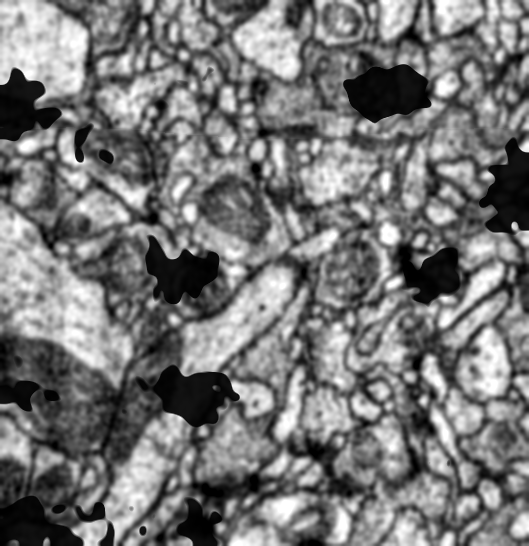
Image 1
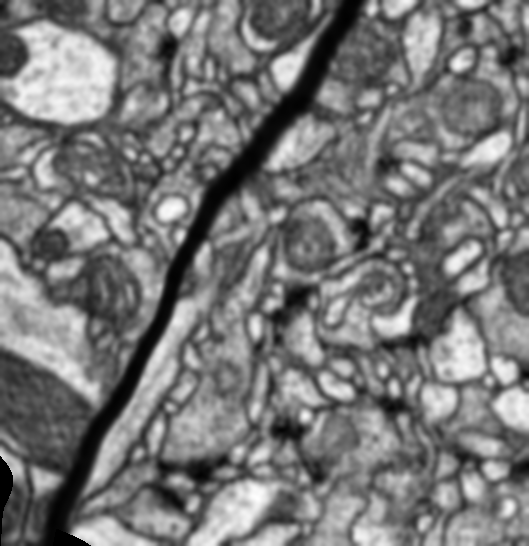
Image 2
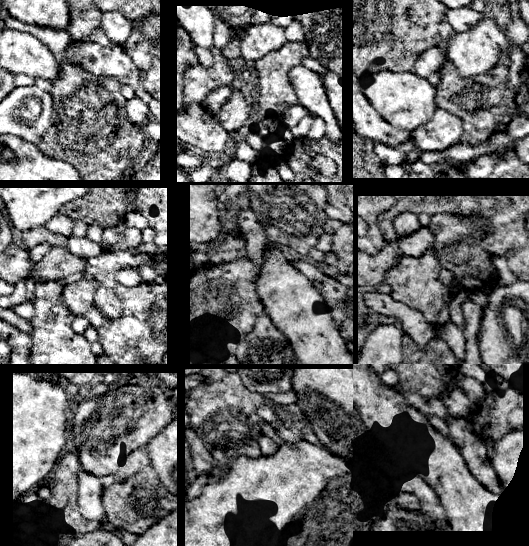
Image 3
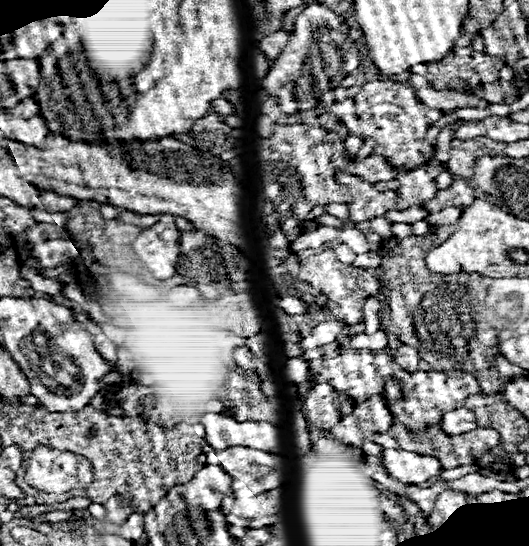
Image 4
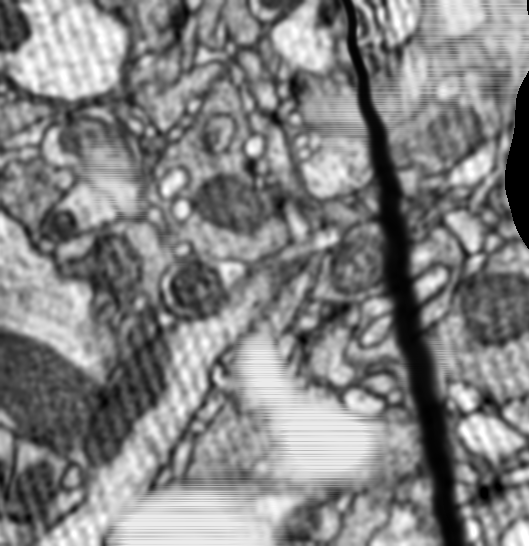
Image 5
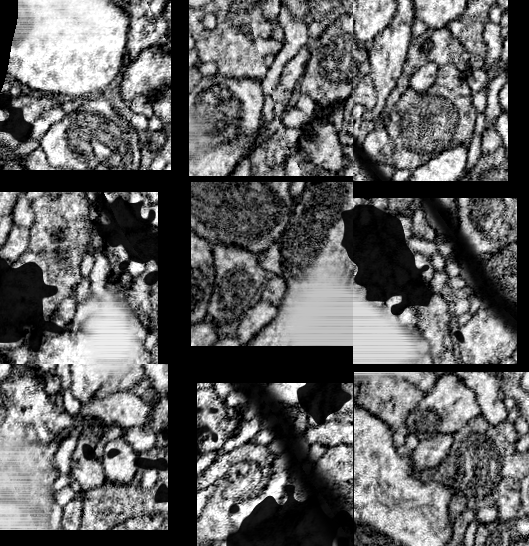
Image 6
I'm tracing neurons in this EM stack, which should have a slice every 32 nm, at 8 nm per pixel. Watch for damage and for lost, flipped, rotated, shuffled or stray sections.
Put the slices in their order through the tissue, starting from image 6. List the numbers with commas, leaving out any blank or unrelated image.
6, 2, 5, 1, 3, 4

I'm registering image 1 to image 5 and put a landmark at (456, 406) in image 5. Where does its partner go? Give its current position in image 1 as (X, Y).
(520, 397)

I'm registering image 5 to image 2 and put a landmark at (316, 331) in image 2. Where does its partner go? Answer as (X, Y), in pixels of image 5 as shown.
(348, 349)

